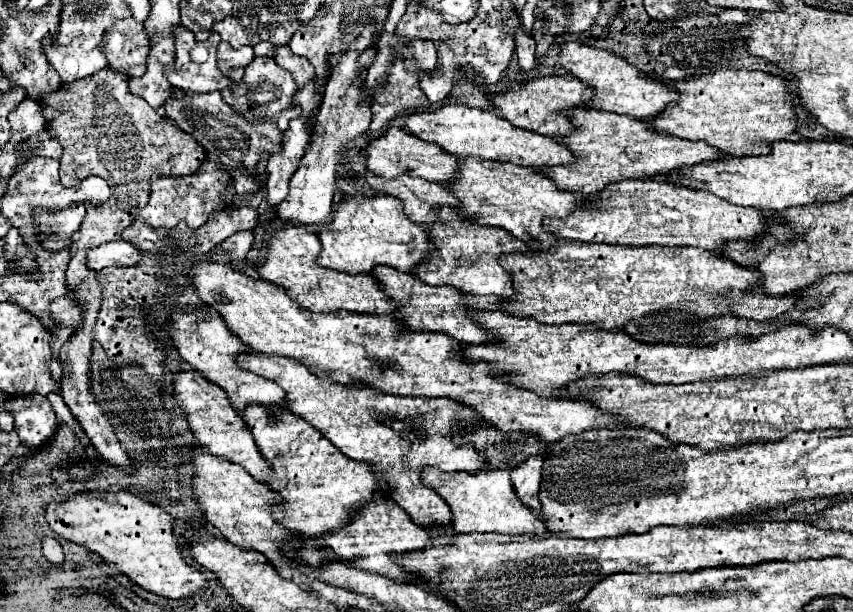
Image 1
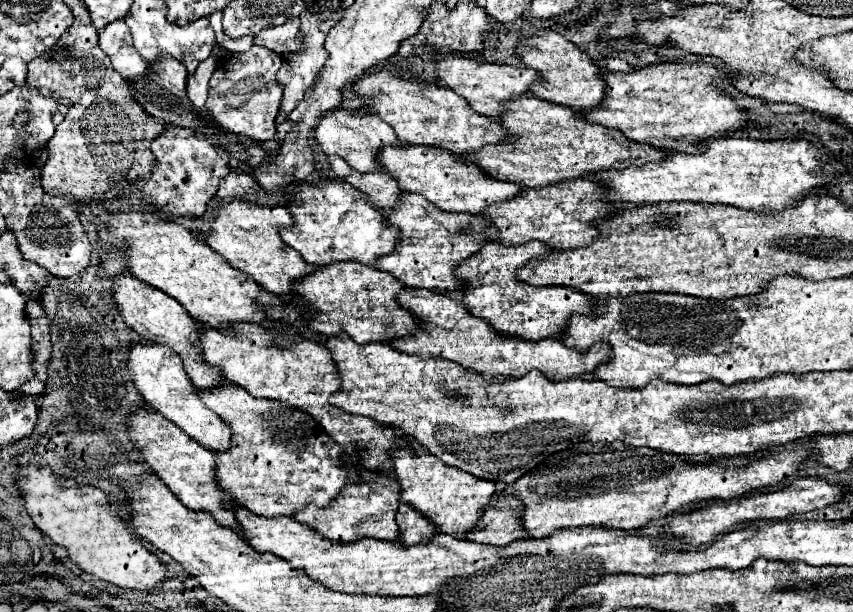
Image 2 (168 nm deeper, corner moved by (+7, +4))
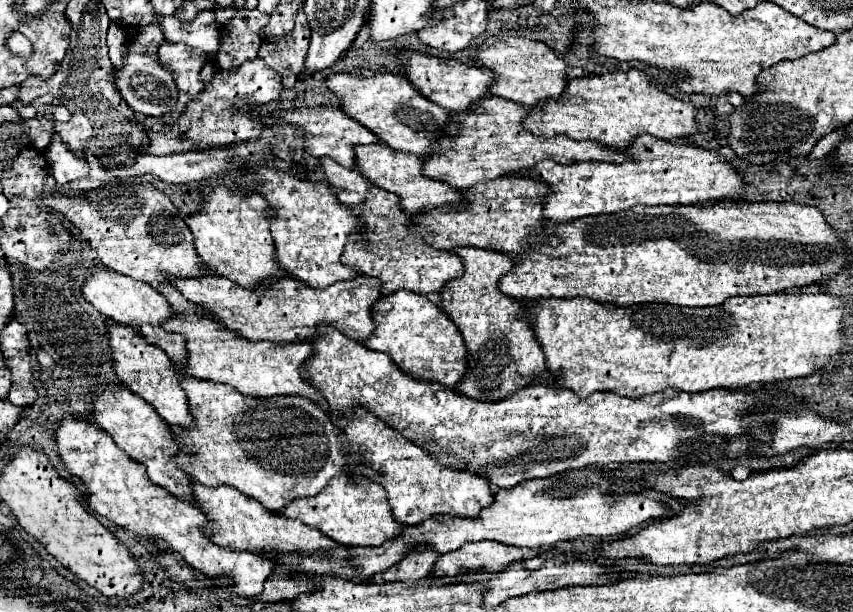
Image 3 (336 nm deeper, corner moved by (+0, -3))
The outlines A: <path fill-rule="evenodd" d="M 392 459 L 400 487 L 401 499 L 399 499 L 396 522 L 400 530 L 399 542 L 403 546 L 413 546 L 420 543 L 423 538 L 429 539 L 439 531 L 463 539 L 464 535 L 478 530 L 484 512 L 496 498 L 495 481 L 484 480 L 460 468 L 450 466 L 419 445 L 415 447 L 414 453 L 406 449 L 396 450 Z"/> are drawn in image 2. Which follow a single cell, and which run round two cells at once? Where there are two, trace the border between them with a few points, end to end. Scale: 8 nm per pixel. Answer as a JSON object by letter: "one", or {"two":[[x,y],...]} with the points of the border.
{"A":{"two":[[401,499],[418,509],[439,530]]}}

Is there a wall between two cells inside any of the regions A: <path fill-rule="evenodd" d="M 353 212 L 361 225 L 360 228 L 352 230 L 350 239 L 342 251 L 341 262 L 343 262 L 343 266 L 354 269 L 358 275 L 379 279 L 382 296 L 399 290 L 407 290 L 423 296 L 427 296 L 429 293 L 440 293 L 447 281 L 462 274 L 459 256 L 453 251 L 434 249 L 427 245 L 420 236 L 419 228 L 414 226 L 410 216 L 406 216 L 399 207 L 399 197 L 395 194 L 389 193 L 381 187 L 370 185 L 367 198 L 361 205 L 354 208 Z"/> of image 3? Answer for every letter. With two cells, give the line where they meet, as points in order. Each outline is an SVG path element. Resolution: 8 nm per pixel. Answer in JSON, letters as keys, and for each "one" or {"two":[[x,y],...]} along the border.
{"A":"one"}

